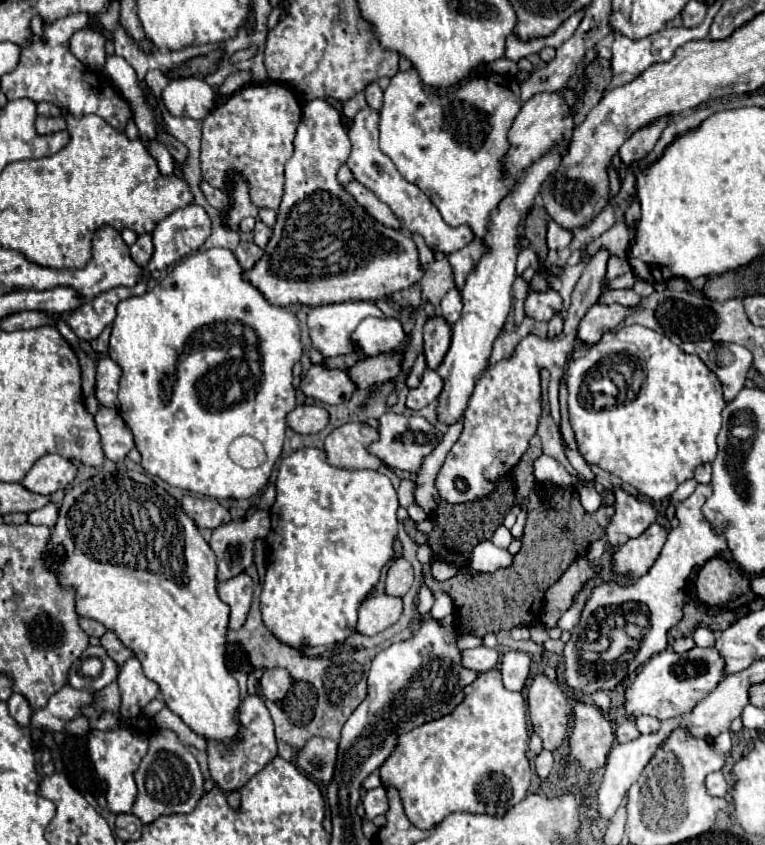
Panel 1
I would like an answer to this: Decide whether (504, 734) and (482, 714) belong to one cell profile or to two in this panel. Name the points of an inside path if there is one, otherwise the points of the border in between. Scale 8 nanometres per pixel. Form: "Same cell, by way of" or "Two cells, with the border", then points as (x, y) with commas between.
Same cell, by way of (495, 724)

